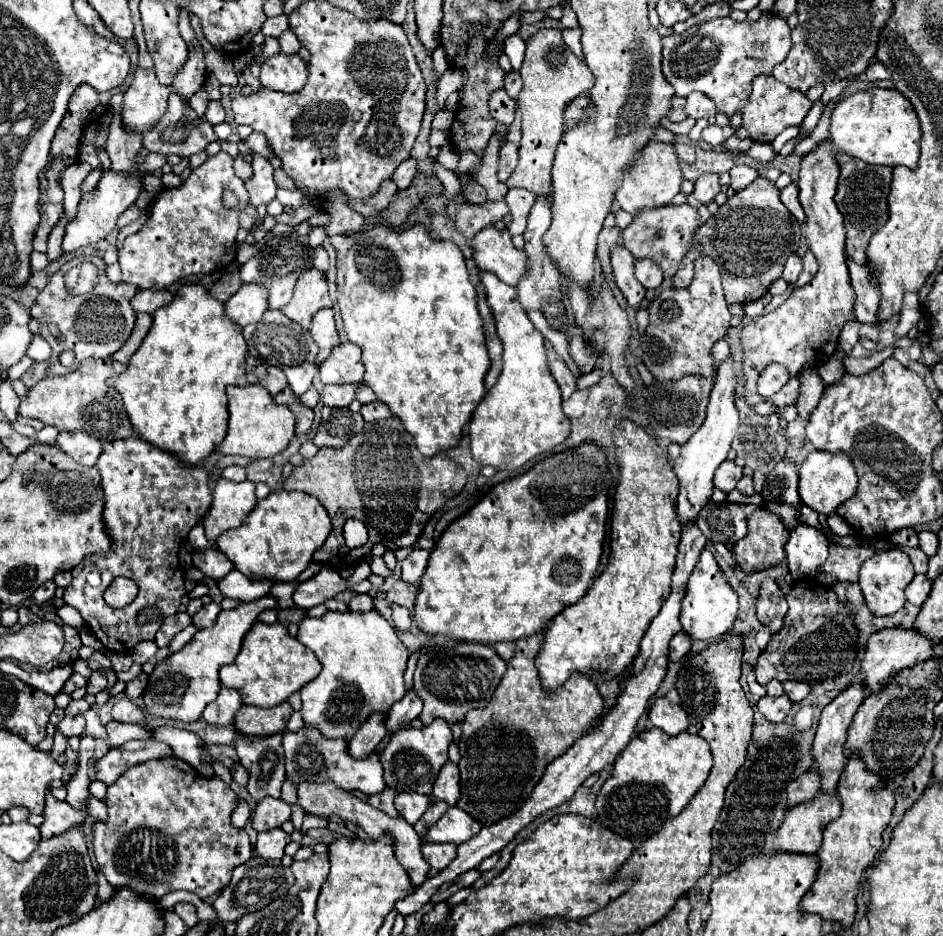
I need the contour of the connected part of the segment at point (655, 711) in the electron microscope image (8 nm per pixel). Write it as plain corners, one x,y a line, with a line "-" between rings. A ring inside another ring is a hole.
656,698
648,712
648,718
656,728
664,730
670,736
676,736
688,728
686,712
680,704
670,702
668,698

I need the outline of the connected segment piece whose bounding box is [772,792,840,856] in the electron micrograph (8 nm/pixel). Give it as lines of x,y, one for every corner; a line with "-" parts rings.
818,794
812,802
788,808
782,826
776,832
772,852
816,854
822,844
822,830
840,816
836,794

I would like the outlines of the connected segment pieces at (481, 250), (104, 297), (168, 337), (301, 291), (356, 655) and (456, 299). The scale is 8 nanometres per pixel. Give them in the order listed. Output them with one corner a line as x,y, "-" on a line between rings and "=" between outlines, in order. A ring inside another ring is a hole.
486,226
472,238
470,246
478,270
492,272
510,286
520,282
526,268
526,256
522,250
514,248
508,230
=
90,256
88,260
92,264
96,264
96,268
100,272
98,284
94,286
92,292
88,292
84,296
70,296
70,294
66,294
64,276
62,276
62,270
58,270
48,280
46,288
40,292
40,296
34,302
34,306
30,308
30,314
40,322
40,334
42,334
42,338
52,346
54,354
46,362
36,362
32,366
32,370
22,376
22,382
28,388
34,386
38,380
42,380
46,376
68,374
72,370
72,368
66,368
66,366
62,366
58,362
58,356
64,350
74,350
76,352
76,358
78,358
78,364
80,364
82,360
88,360
88,358
108,358
108,356
112,356
130,338
130,332
132,332
134,322
136,322
136,312
132,310
130,300
138,292
138,288
132,286
132,284
126,284
126,282
112,284
106,278
106,272
104,272
104,260
98,258
98,256
-
48,324
56,324
62,330
62,334
64,334
64,340
62,342
56,340
54,336
50,336
=
184,284
174,296
172,304
154,312
154,324
144,338
144,344
130,358
128,370
112,380
112,386
122,394
124,408
138,438
160,450
176,454
184,466
204,464
224,440
228,426
226,386
244,380
246,340
242,330
228,320
222,308
222,302
212,298
204,286
=
310,268
298,278
294,296
282,308
282,312
290,320
298,322
302,328
310,328
310,320
320,308
332,308
332,300
328,296
328,282
324,272
=
376,610
370,612
326,612
318,618
306,616
300,622
298,628
298,640
310,648
316,658
322,662
322,672
310,680
302,690
302,714
304,724
320,728
324,736
332,738
352,738
356,734
356,728
372,714
372,712
384,712
388,710
396,700
400,700
404,690
404,670
408,662
408,650
396,636
396,630
390,626
390,622
378,614
=
416,224
408,230
392,230
388,226
374,226
370,230
352,234
352,236
332,236
332,244
338,250
338,306
344,318
344,330
350,342
358,344
362,348
362,362
366,366
366,374
364,374
364,382
374,390
376,398
380,402
384,402
394,416
400,418
402,426
414,436
414,442
420,450
422,456
434,456
442,450
454,448
464,432
464,426
470,422
470,416
476,408
476,404
484,398
486,394
486,386
484,386
484,378
486,372
490,368
490,358
488,358
488,350
484,346
484,332
482,332
482,320
476,308
476,290
470,282
468,270
466,270
466,260
460,252
460,248
450,242
450,240
432,240
430,234
426,232
424,226

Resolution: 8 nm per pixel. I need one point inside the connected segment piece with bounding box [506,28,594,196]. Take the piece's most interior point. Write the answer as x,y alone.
552,75

